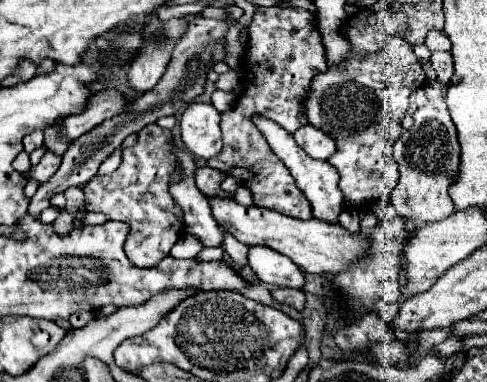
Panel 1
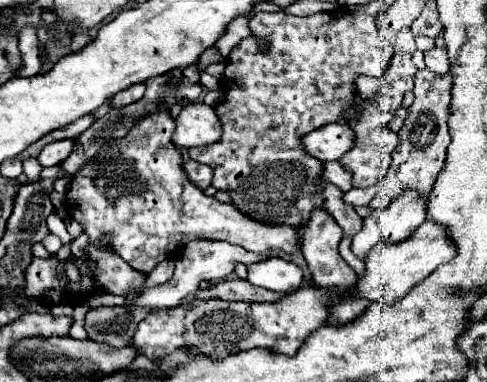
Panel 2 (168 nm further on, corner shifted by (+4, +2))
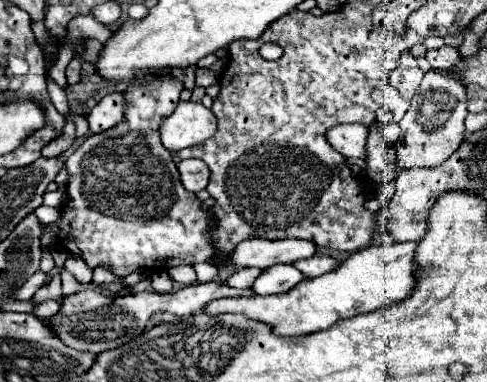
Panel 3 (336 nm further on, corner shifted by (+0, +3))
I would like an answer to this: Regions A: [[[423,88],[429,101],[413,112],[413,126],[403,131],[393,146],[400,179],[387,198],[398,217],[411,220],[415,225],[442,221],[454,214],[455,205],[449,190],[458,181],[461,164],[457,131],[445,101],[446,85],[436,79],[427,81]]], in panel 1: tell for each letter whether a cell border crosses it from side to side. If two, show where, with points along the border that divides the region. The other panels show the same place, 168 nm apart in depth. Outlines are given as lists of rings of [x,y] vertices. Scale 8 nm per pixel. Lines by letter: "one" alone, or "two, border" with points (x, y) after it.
A: one

